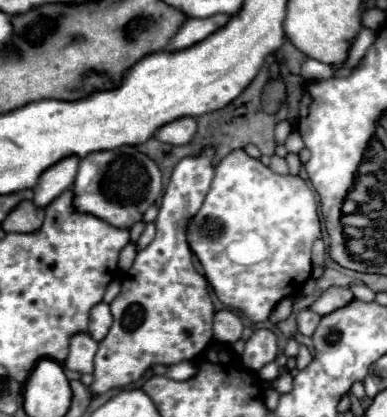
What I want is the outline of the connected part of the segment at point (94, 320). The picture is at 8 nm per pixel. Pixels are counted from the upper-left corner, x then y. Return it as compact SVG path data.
M99 302L91 308L91 316L89 316L89 334L99 342L103 340L103 336L107 334L109 326L113 322L113 316L109 312L109 306L105 302Z

